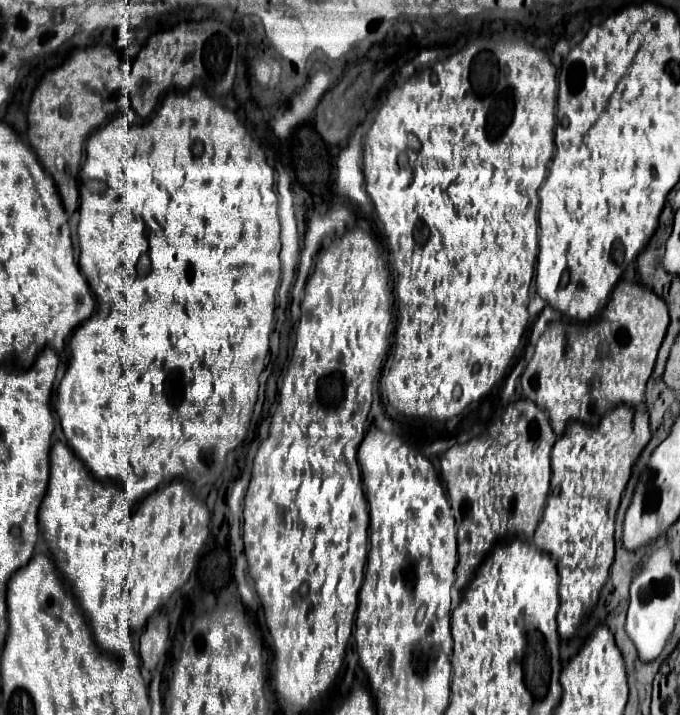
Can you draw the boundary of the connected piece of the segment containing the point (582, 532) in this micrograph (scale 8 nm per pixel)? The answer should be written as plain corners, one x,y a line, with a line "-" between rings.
617,404
597,426
571,422
551,450
551,494
533,532
533,544
551,554
559,570
559,634
571,638
583,616
597,604
615,556
615,512
633,462
651,440
645,406

